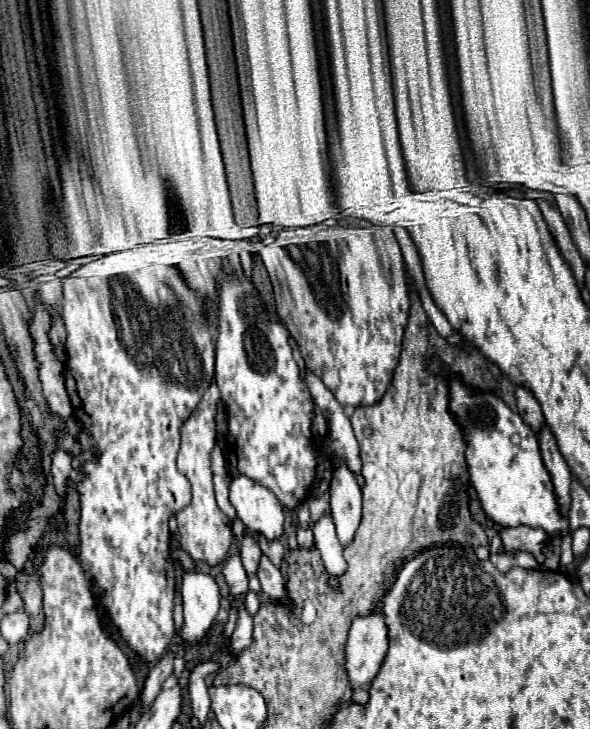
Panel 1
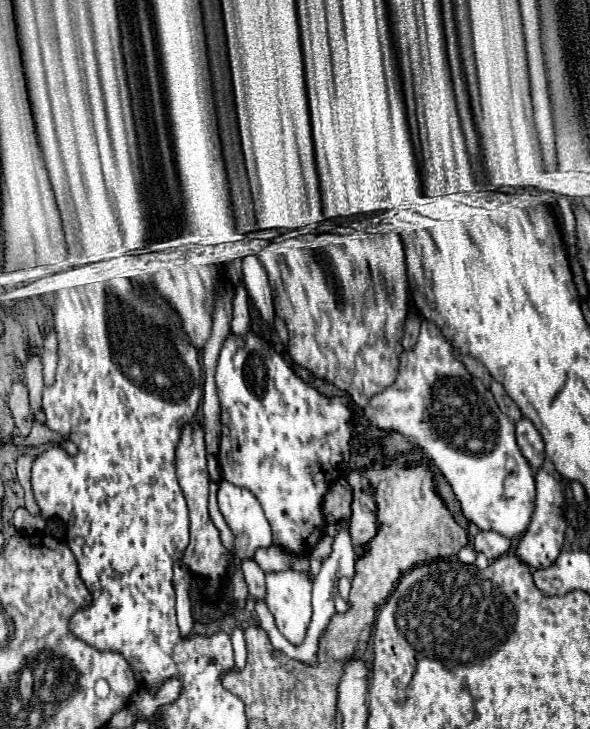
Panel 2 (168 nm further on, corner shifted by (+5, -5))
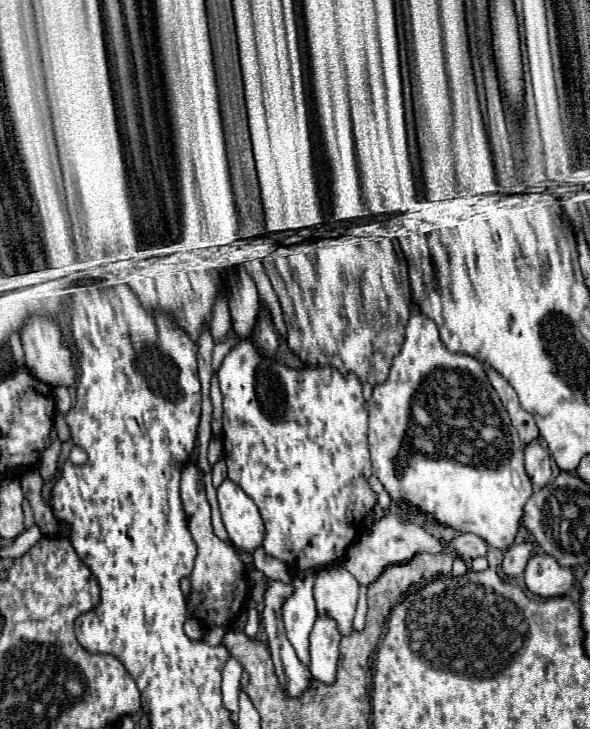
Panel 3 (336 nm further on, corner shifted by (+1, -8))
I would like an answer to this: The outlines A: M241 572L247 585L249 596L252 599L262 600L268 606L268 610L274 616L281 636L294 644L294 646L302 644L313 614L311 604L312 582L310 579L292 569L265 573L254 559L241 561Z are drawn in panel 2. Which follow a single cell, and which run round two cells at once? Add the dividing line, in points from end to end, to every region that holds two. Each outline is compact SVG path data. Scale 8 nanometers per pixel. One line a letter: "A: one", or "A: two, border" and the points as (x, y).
A: two, border (265, 573), (264, 587), (263, 600)

